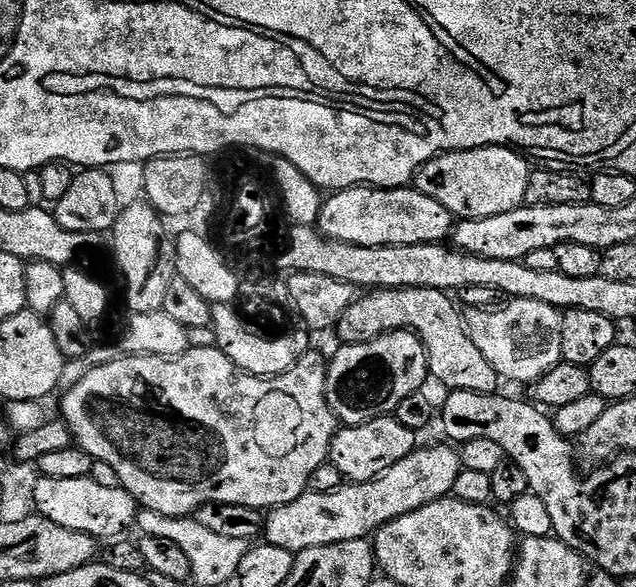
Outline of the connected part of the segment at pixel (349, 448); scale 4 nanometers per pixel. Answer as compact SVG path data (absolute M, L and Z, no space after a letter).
M393 415L372 419L363 425L348 425L335 432L330 444L329 464L340 471L347 482L374 481L388 467L396 467L400 459L404 459L420 445L419 434L408 431Z

